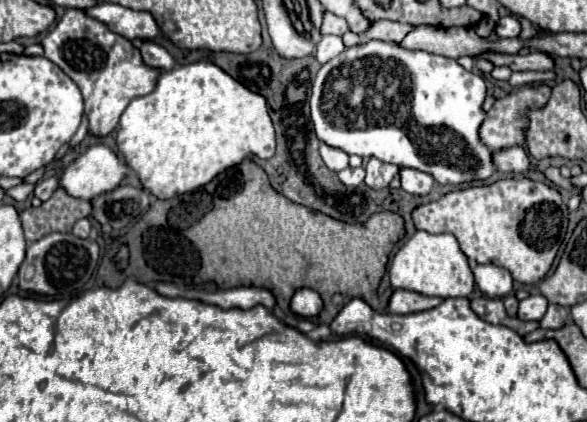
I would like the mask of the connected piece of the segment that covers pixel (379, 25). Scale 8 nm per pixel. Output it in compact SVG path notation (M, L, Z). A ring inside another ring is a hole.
M374 20L372 28L368 28L368 32L364 32L364 36L398 44L414 28L416 26L412 26L412 24L400 24L400 22L392 22L392 20Z

